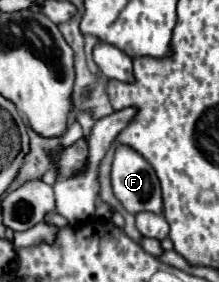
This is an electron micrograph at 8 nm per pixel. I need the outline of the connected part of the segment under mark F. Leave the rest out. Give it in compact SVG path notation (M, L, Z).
M119 146L111 170L113 194L131 214L163 214L163 196L151 164L133 148Z

